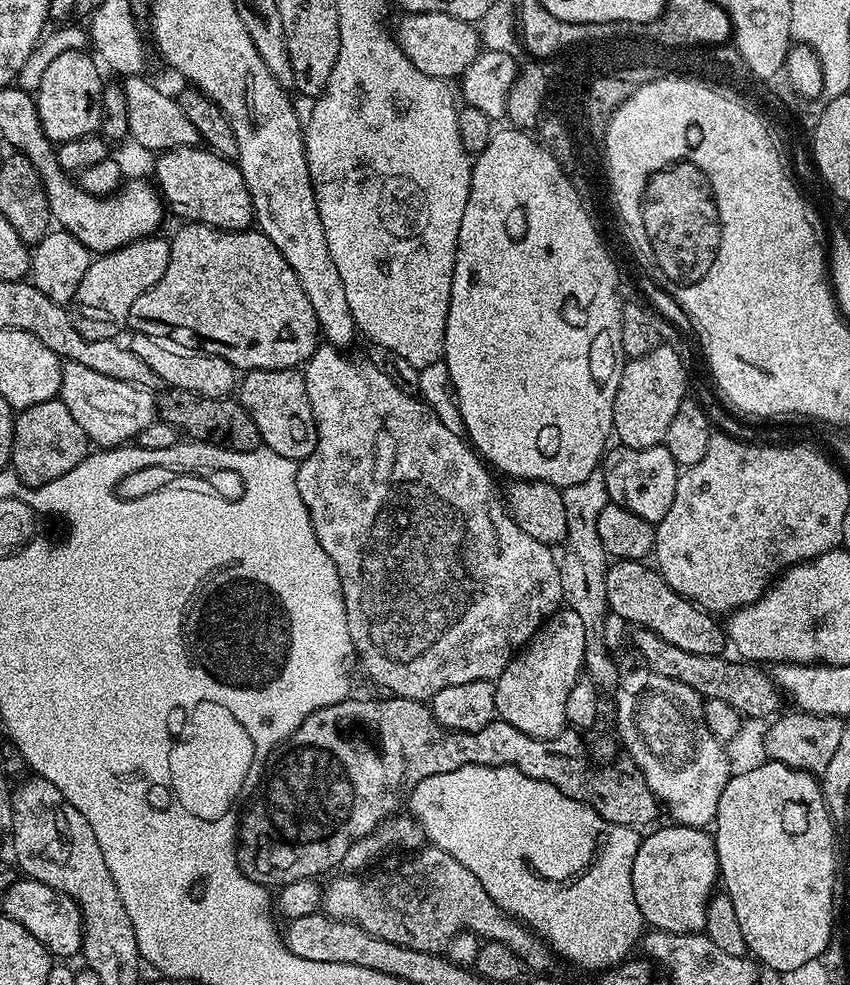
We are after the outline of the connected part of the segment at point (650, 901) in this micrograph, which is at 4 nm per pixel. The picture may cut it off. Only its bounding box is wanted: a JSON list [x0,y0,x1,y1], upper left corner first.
[632,823,720,933]

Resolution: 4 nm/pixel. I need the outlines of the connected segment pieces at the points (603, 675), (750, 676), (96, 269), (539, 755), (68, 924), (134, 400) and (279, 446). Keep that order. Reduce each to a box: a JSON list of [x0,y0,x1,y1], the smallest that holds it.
[[559,474,622,693],[636,631,782,718],[74,234,171,337],[236,695,662,886],[3,878,84,958],[59,360,158,449],[238,368,316,462]]

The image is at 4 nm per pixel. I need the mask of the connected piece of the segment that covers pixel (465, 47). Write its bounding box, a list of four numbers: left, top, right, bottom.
[394,12,482,82]

